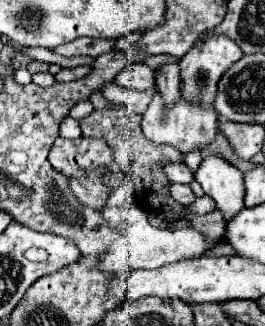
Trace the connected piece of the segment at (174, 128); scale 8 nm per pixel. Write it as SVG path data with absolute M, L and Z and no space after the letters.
M160 93L154 95L148 111L142 117L142 133L146 139L158 143L158 145L172 145L176 147L182 155L194 151L194 149L204 149L206 145L210 145L216 137L216 129L218 129L218 121L216 121L216 113L214 111L202 111L202 107L194 107L190 103L184 103L184 99L180 97L176 101L176 105L168 111L164 111L164 103Z

